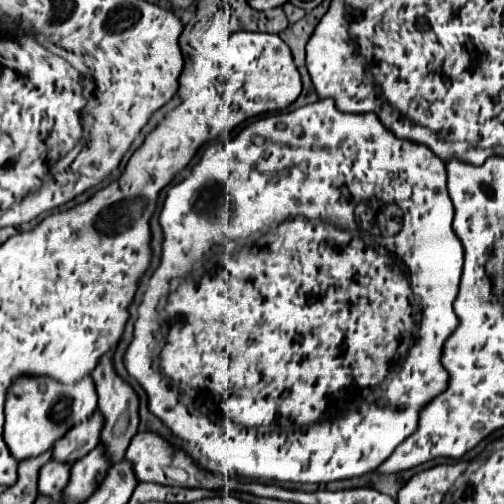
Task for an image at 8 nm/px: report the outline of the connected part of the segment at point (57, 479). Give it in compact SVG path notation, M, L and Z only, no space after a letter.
M55 461L45 463L39 471L39 493L57 501L57 497L61 497L61 489L69 481L69 469L71 465L57 465Z

